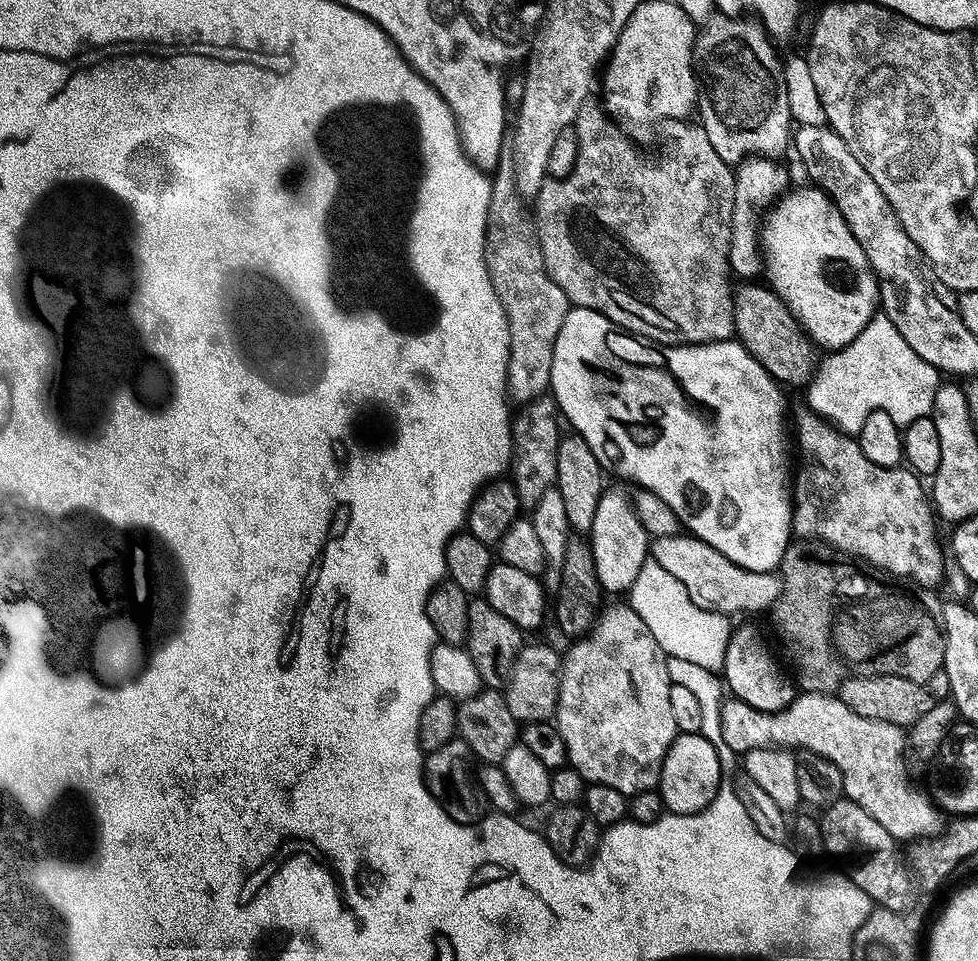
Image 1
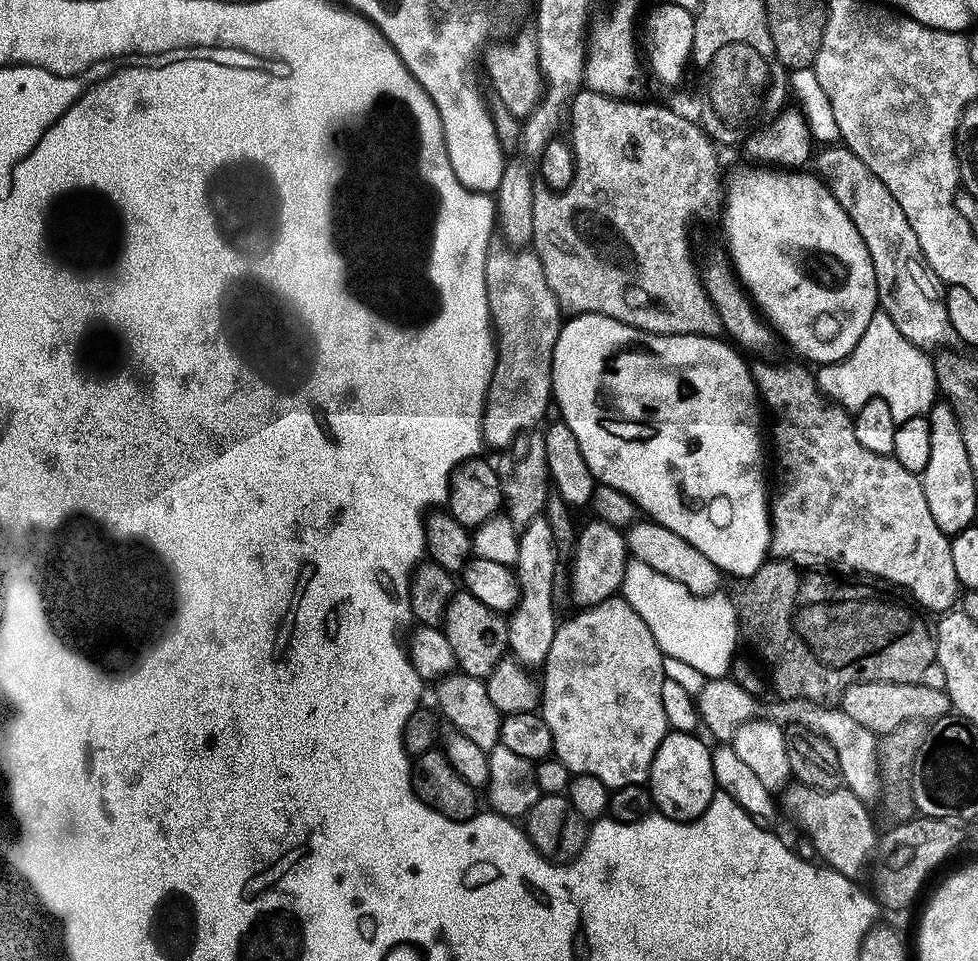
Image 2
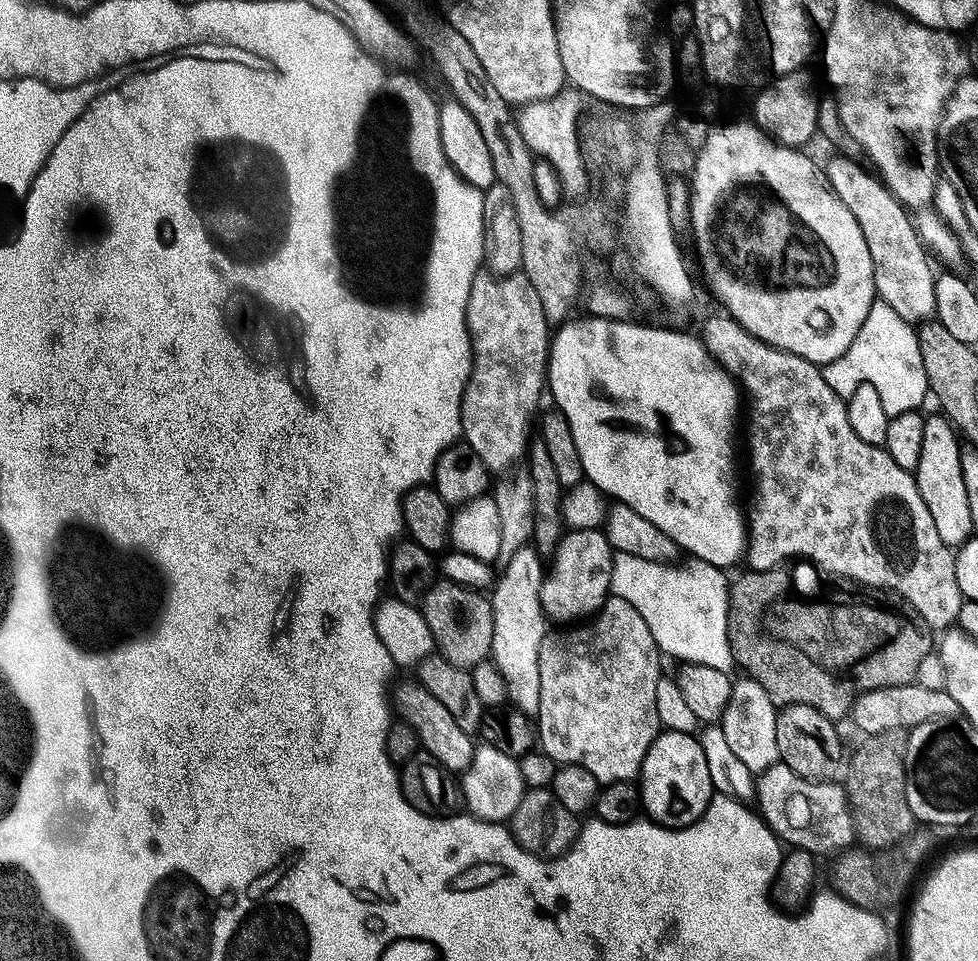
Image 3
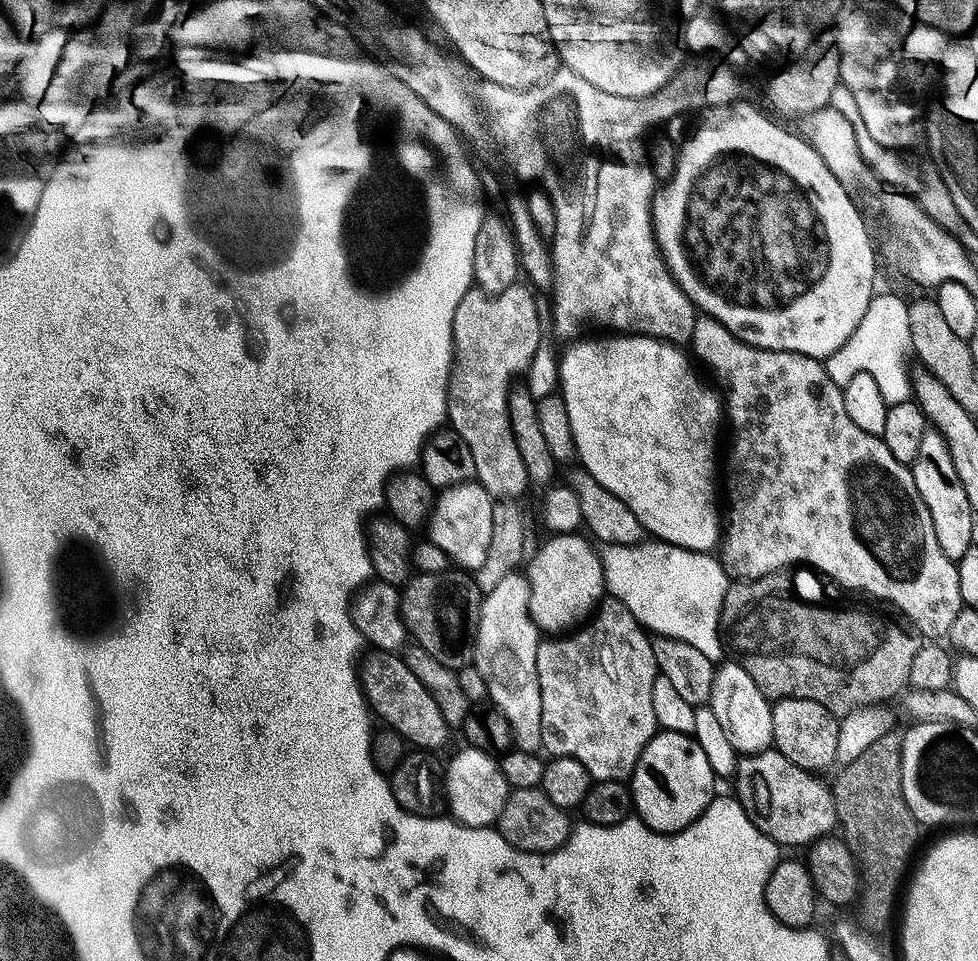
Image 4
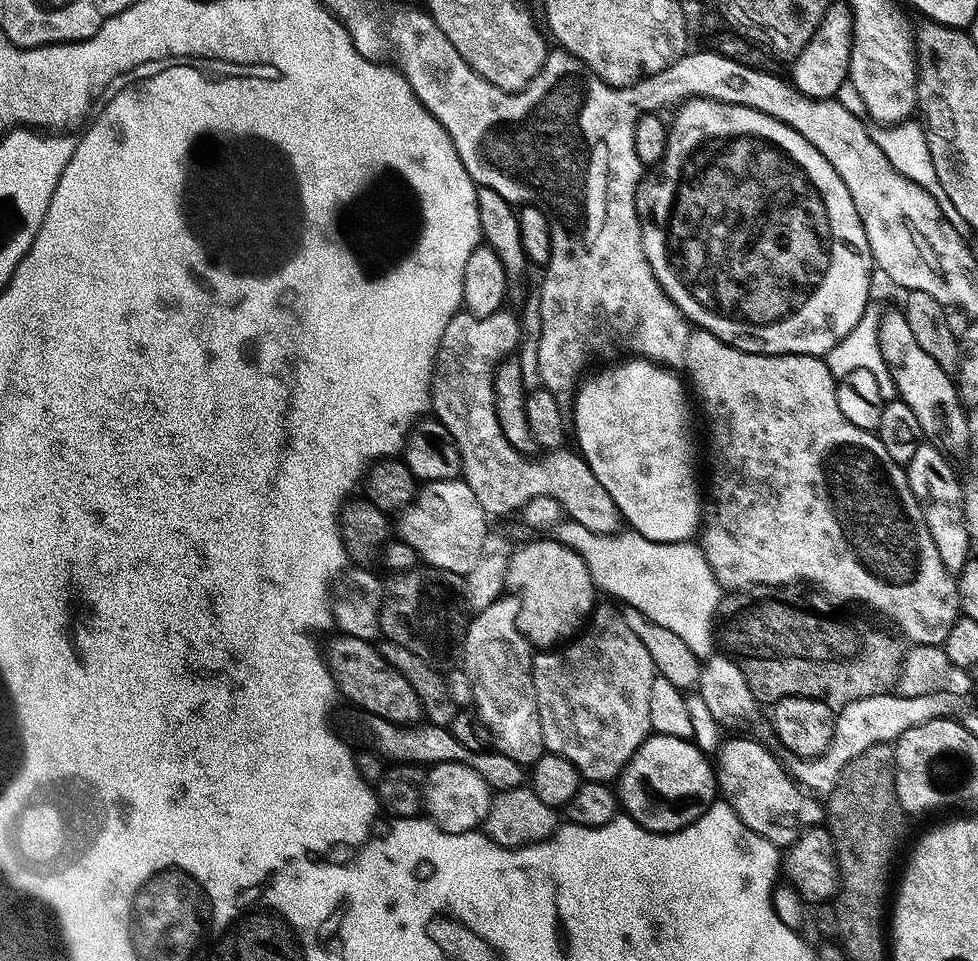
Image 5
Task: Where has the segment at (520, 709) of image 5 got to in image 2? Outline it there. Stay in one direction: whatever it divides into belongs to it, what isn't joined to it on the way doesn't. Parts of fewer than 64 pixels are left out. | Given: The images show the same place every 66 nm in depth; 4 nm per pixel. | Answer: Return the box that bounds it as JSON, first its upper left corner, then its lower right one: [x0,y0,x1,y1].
[507,514,558,666]

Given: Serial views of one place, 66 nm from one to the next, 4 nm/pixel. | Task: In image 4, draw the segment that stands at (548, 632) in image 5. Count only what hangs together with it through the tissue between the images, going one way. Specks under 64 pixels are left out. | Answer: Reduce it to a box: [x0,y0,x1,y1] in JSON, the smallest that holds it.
[526,535,606,633]

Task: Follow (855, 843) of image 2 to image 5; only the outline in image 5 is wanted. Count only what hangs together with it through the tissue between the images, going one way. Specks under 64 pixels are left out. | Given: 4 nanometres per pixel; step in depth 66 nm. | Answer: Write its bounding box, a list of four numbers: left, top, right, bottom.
[714,736,826,846]

